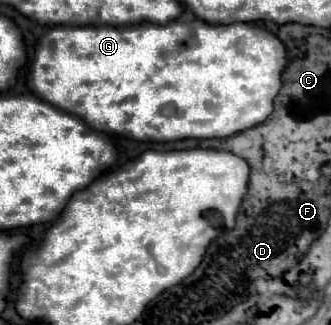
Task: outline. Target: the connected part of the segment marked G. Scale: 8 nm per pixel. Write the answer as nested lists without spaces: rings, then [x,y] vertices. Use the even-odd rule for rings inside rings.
[[[203,20],[191,22],[169,22],[165,26],[159,24],[133,24],[133,26],[57,26],[49,30],[39,46],[37,56],[31,68],[31,82],[35,82],[35,94],[49,104],[79,116],[91,128],[115,136],[129,136],[133,140],[153,140],[153,142],[173,142],[183,138],[227,138],[237,132],[249,130],[273,112],[273,100],[281,88],[281,74],[287,68],[287,48],[285,44],[267,28],[257,24],[207,24]]]

